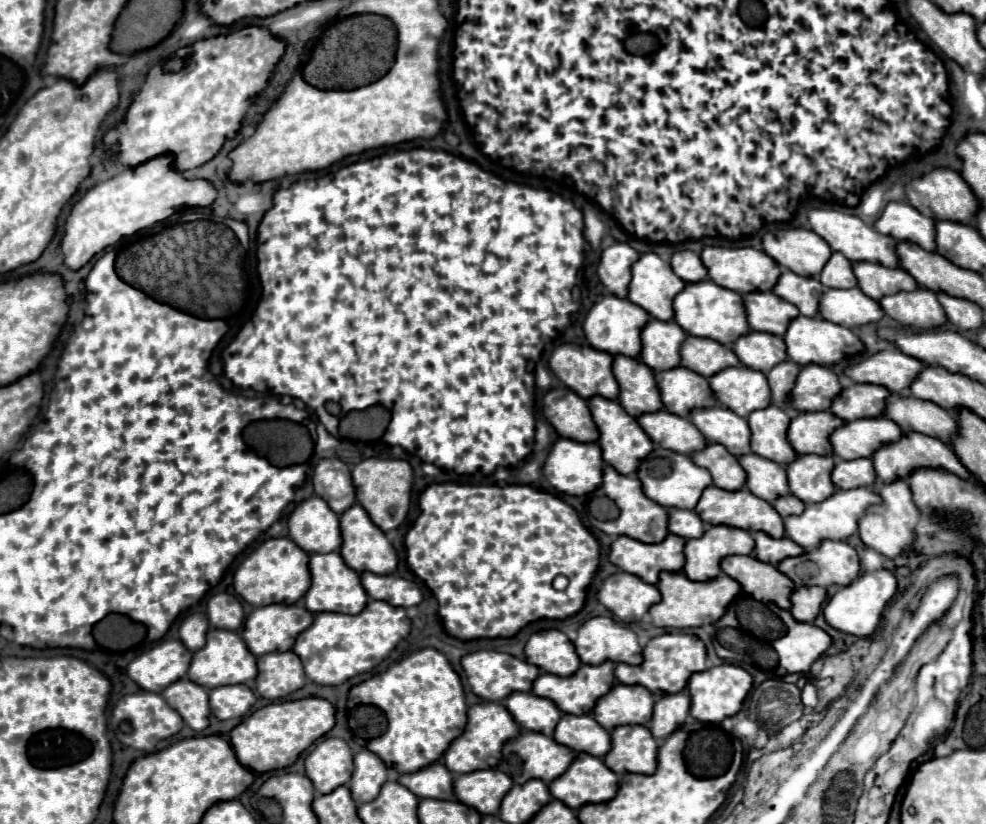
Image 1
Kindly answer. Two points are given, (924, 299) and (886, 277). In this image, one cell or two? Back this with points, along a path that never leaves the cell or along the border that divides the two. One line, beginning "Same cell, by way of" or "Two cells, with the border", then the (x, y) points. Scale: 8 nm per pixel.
Two cells, with the border (879, 301), (882, 300), (885, 296), (898, 294), (899, 292), (912, 292), (913, 290), (917, 290), (917, 288), (920, 287)

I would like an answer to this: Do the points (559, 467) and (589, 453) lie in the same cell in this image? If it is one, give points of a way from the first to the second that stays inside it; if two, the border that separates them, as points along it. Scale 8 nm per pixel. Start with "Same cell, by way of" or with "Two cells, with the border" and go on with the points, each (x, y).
Same cell, by way of (591, 463)

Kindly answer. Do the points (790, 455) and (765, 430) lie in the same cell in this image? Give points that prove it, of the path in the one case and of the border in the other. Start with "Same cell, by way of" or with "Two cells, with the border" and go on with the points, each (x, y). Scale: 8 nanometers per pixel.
Same cell, by way of (777, 442)

